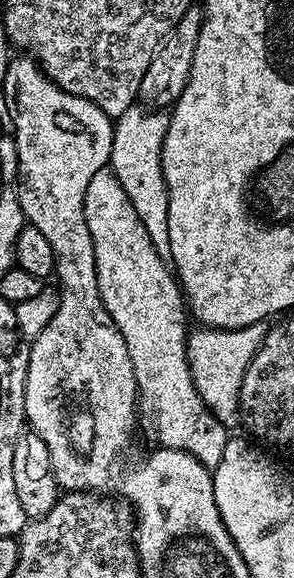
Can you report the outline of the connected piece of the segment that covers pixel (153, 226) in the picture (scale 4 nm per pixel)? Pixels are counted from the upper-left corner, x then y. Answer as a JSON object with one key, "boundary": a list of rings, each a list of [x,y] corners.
{"boundary":[[[135,106],[124,110],[124,114],[113,121],[114,137],[109,169],[116,174],[124,194],[136,206],[152,246],[162,257],[170,255],[170,235],[168,234],[168,190],[162,173],[162,147],[168,130],[169,115],[162,110],[151,110],[145,106]]]}

